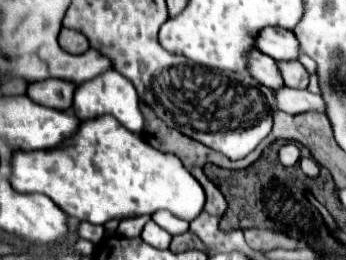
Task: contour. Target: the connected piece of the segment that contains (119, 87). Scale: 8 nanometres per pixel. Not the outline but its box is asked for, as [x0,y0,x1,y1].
[72,70,144,134]

